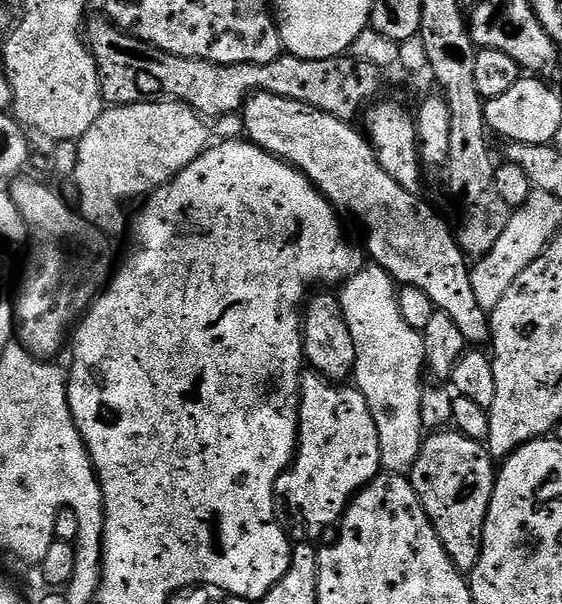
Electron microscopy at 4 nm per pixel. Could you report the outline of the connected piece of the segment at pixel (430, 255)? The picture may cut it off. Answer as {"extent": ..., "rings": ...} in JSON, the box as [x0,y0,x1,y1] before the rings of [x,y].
{"extent":[240,92,490,346],"rings":[[[255,92],[249,96],[240,109],[240,115],[245,139],[278,160],[299,168],[335,209],[343,213],[351,212],[366,227],[369,259],[383,268],[394,279],[395,285],[415,287],[426,294],[437,311],[446,312],[448,318],[452,318],[452,322],[460,326],[460,334],[464,334],[467,345],[482,346],[482,343],[490,340],[488,314],[480,306],[480,302],[476,302],[476,294],[472,294],[471,265],[458,244],[455,229],[451,225],[449,228],[445,218],[432,205],[425,204],[421,195],[404,190],[404,186],[400,186],[400,182],[396,182],[396,178],[392,178],[392,174],[388,174],[388,170],[380,166],[369,139],[361,131],[358,133],[353,128],[353,123],[304,102],[296,102],[292,98],[284,98],[271,92]]]}

